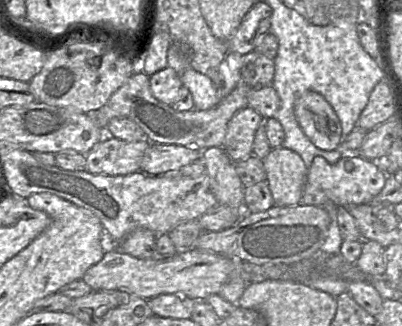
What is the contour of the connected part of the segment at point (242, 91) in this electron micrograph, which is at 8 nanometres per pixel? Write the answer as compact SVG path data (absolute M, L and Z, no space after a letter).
M140 69L137 70L126 83L117 89L104 106L87 114L104 131L111 119L128 118L139 125L150 143L207 149L223 147L229 121L239 110L248 107L247 94L251 88L241 81L228 96L208 110L176 111L172 106L164 104L153 96L149 77Z

